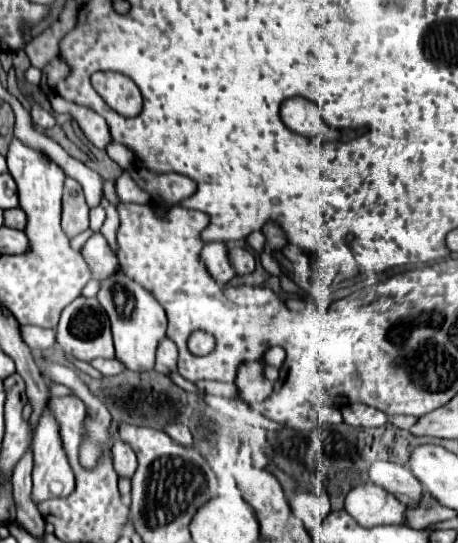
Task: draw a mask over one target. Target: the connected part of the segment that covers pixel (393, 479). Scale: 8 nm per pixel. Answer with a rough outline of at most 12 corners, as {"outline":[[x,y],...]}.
{"outline":[[375,461],[369,479],[401,499],[421,499],[421,483],[399,463]]}

